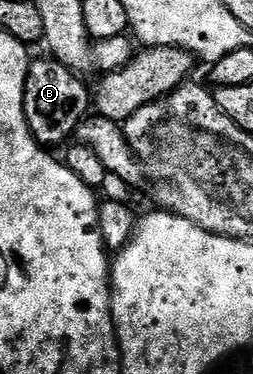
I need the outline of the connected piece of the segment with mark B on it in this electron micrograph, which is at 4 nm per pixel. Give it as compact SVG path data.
M45 56L31 63L24 85L24 115L30 132L45 148L52 148L55 142L71 139L90 110L90 90L84 87L81 75L70 66L63 66L51 56Z

